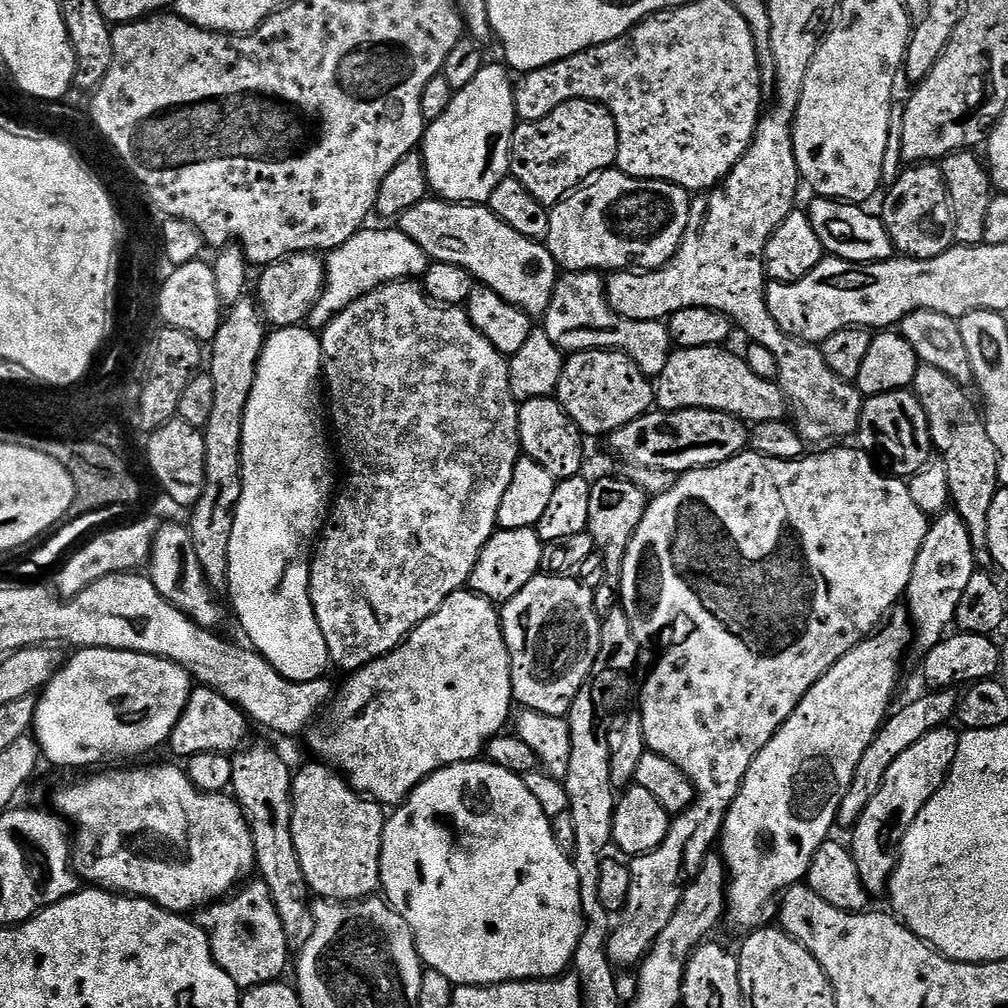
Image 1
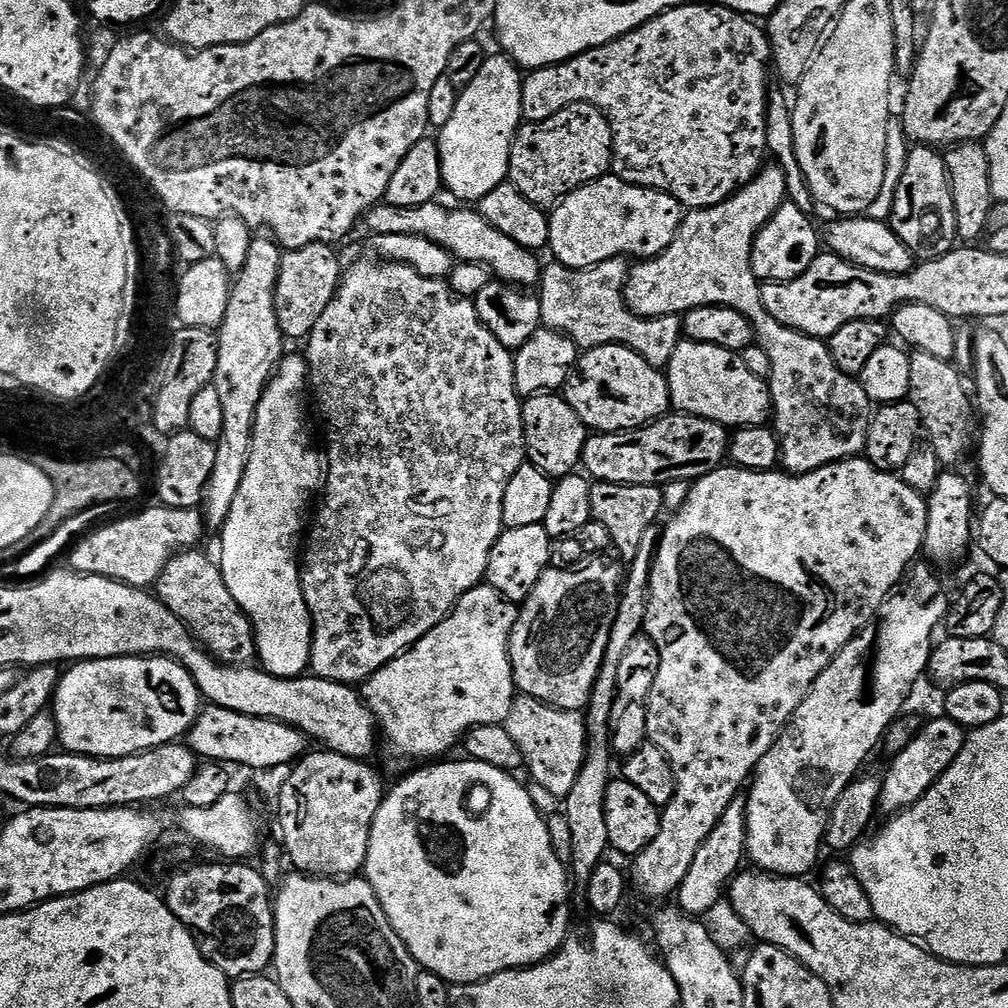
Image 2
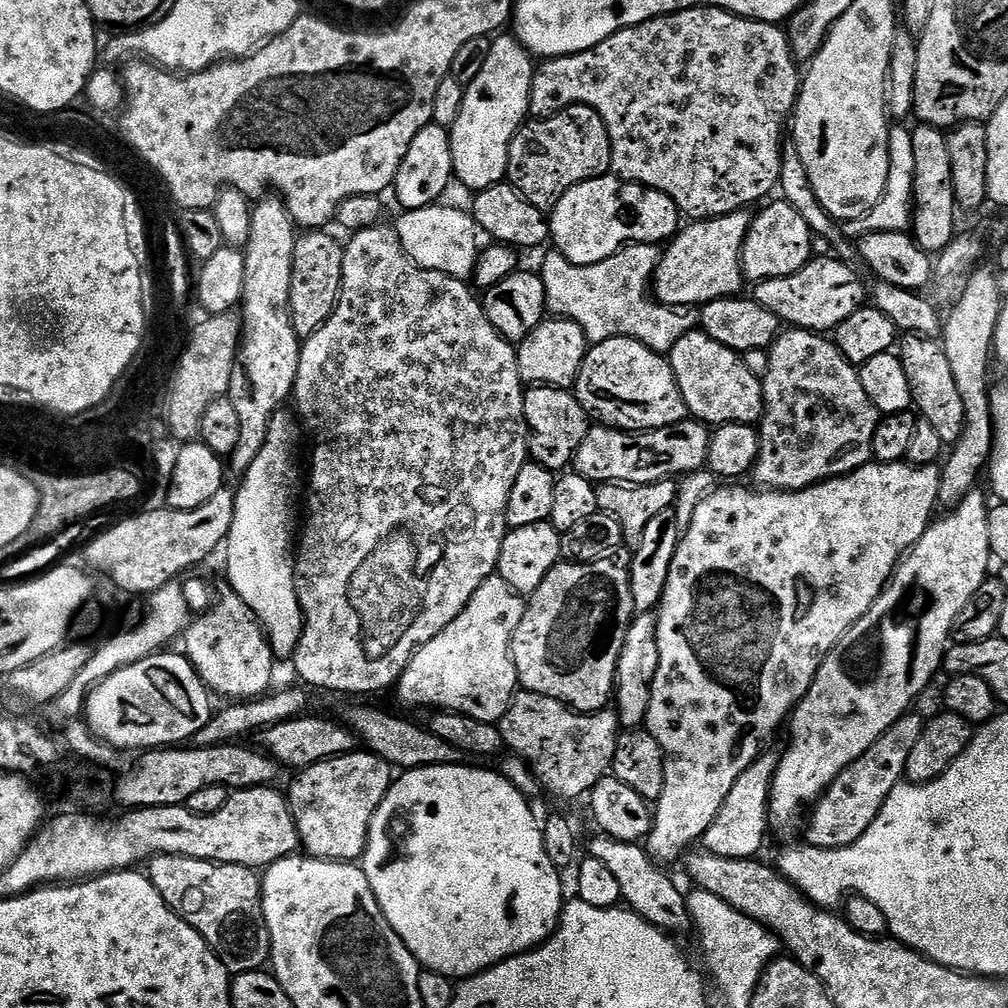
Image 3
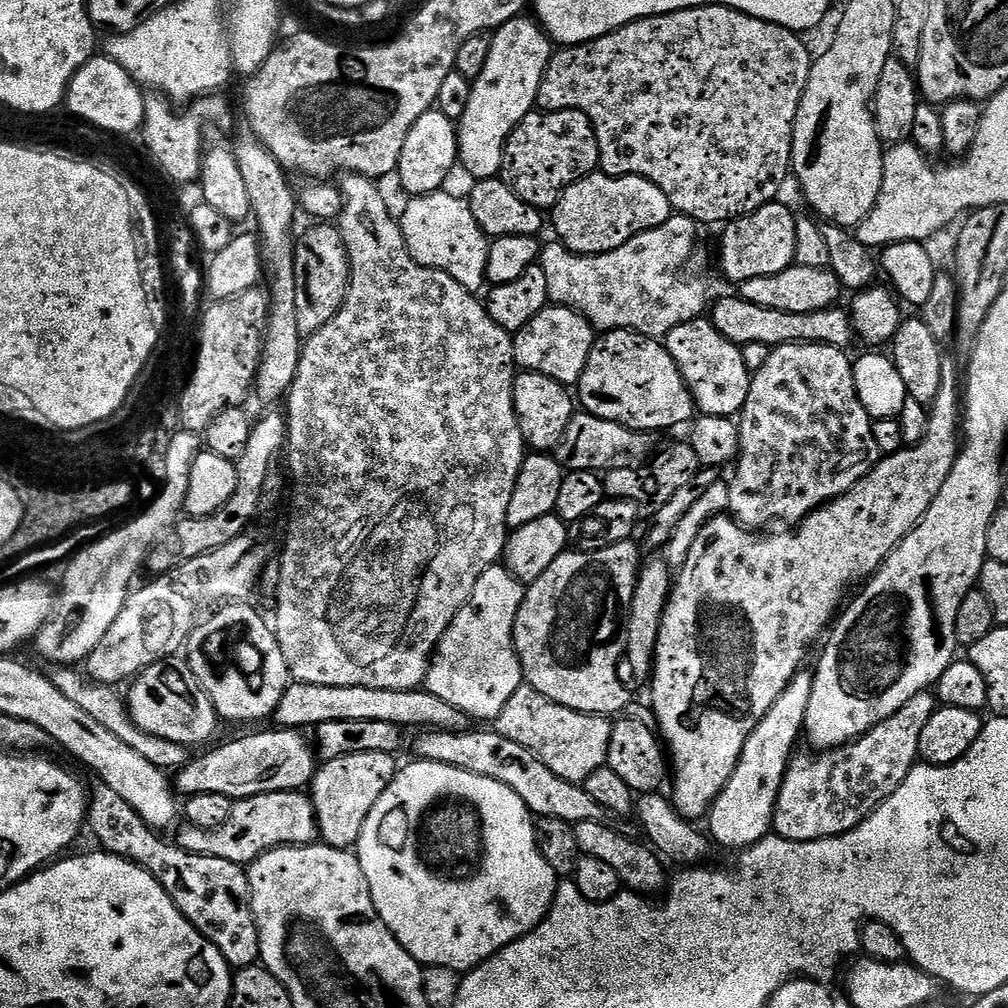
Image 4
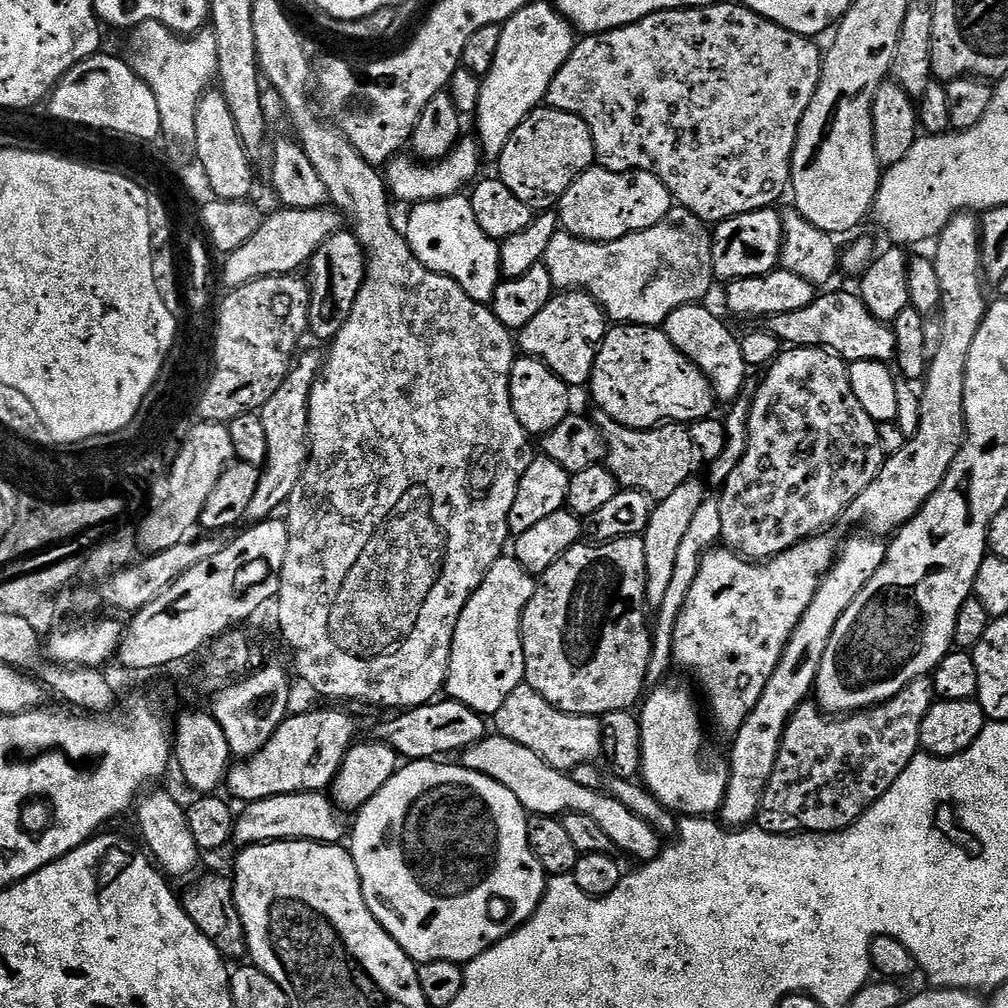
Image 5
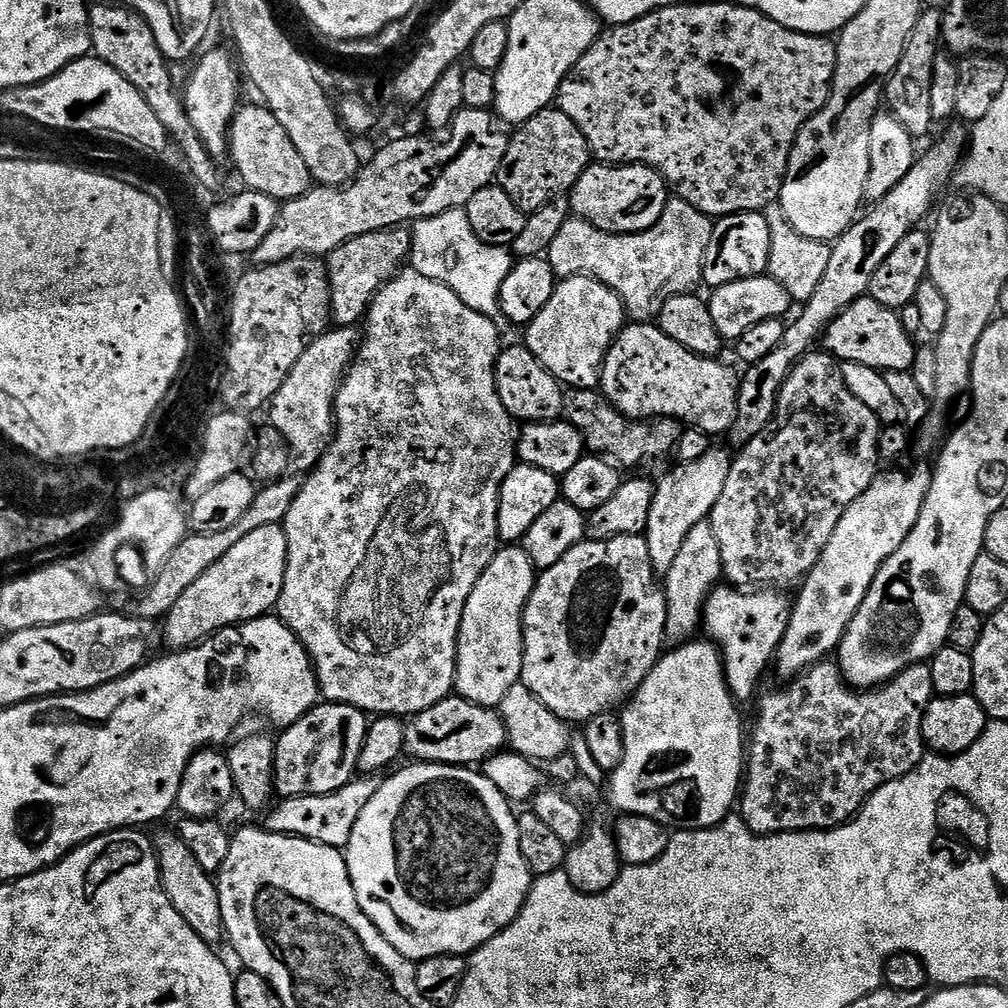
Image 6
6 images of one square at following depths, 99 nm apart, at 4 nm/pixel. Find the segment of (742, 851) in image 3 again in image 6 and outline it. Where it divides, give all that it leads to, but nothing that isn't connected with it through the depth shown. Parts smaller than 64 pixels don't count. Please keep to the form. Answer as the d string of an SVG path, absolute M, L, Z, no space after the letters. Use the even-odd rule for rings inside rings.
M888 472L877 475L876 480L862 493L842 514L842 522L834 526L834 534L830 534L830 542L820 550L820 557L814 567L808 571L799 585L800 593L794 596L792 617L788 623L786 634L782 638L780 648L774 657L774 672L783 678L795 678L801 672L808 671L839 649L842 638L854 618L854 614L862 606L878 570L906 542L910 530L918 522L924 509L924 496L930 490L932 476L924 472Z

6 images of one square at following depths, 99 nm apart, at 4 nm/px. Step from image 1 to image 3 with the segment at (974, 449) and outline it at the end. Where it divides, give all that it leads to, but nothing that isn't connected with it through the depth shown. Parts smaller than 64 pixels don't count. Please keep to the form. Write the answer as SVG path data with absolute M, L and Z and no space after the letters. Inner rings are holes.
M908 334L899 341L898 355L902 370L906 370L906 382L910 382L912 402L915 411L930 426L946 446L956 443L964 429L964 407L958 386L954 383L954 374L950 371L950 362L946 359L943 343L931 336ZM920 411L920 412L919 412Z

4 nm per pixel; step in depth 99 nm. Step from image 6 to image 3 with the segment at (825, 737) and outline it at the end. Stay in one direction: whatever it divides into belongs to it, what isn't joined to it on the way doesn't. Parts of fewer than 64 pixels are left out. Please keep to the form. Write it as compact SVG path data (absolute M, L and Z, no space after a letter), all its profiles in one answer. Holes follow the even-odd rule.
M905 714L862 758L858 758L820 795L820 799L811 805L810 815L806 820L807 843L813 848L841 848L850 846L870 830L874 818L882 810L886 798L890 798L890 790L894 790L905 779L906 762L910 762L910 750L922 738L925 717Z

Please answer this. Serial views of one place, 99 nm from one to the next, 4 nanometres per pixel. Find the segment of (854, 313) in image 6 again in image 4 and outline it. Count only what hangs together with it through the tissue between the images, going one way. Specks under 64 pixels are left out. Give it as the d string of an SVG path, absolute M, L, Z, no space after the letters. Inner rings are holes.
M732 294L711 305L710 319L718 334L741 346L750 342L762 342L770 349L783 344L833 344L835 348L847 349L848 343L854 340L852 317L845 309L843 312L840 306L810 314L790 314L786 310L770 310L766 306L758 306L754 302L743 300L739 294Z

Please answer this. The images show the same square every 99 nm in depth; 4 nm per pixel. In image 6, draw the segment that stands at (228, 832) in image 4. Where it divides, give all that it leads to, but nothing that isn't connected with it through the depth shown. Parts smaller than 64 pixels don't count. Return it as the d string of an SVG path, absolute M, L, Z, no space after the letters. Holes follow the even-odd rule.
M364 774L359 778L353 778L342 790L334 794L289 796L281 799L280 805L277 803L267 813L267 816L269 815L268 824L266 823L267 831L277 832L283 836L301 836L304 840L313 840L331 848L347 849L350 834L354 834L354 826L358 818L362 818L362 810L366 810L366 802L374 798L381 783L379 775Z

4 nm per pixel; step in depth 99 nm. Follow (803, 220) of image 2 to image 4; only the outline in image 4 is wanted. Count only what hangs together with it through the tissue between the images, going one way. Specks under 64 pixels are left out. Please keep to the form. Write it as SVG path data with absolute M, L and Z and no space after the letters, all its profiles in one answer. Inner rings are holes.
M773 202L762 206L757 212L750 212L733 220L723 229L724 237L720 240L720 268L728 280L733 280L736 286L745 284L750 278L766 278L770 274L778 274L782 270L793 267L796 261L796 217L795 211L791 212L781 202Z

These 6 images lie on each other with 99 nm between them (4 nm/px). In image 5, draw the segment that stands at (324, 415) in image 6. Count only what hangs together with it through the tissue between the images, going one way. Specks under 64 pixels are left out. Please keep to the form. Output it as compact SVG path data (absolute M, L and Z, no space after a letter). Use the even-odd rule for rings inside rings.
M301 351L295 357L291 370L286 374L282 386L274 390L258 415L262 422L262 430L266 430L266 450L268 457L264 459L258 490L254 490L254 498L250 498L250 506L246 506L243 519L248 522L259 522L269 519L275 508L283 509L287 505L294 486L304 473L304 464L308 461L308 402L310 390L320 376L324 367L324 356L316 352Z

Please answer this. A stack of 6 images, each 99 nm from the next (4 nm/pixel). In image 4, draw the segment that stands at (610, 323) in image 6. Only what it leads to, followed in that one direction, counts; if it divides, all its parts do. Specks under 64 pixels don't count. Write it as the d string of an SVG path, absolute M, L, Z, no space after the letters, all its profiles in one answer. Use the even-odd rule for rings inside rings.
M549 306L543 308L522 330L512 336L512 349L517 365L523 371L546 374L565 386L579 385L582 370L590 358L590 350L595 346L598 333L586 317L574 308Z

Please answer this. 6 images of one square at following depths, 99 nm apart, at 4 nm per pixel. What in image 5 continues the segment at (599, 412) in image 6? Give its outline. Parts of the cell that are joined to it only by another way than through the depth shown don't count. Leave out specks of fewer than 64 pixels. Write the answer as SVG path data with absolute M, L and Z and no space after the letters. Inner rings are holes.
M603 414L597 417L594 423L602 430L606 441L606 467L614 474L621 489L642 492L653 501L659 502L670 498L670 494L674 494L674 490L678 490L682 482L693 479L695 472L692 471L695 470L696 464L698 465L698 453L692 441L691 431L685 425L669 422L654 428L628 428L625 424L610 422Z

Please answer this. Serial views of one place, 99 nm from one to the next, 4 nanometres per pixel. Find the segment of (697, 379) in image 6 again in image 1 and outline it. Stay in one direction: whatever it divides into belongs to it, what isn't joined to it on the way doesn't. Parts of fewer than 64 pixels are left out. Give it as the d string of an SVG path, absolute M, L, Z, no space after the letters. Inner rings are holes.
M574 352L564 361L554 398L564 407L566 414L570 414L585 437L604 438L609 432L616 432L634 422L653 407L654 384L625 352Z

